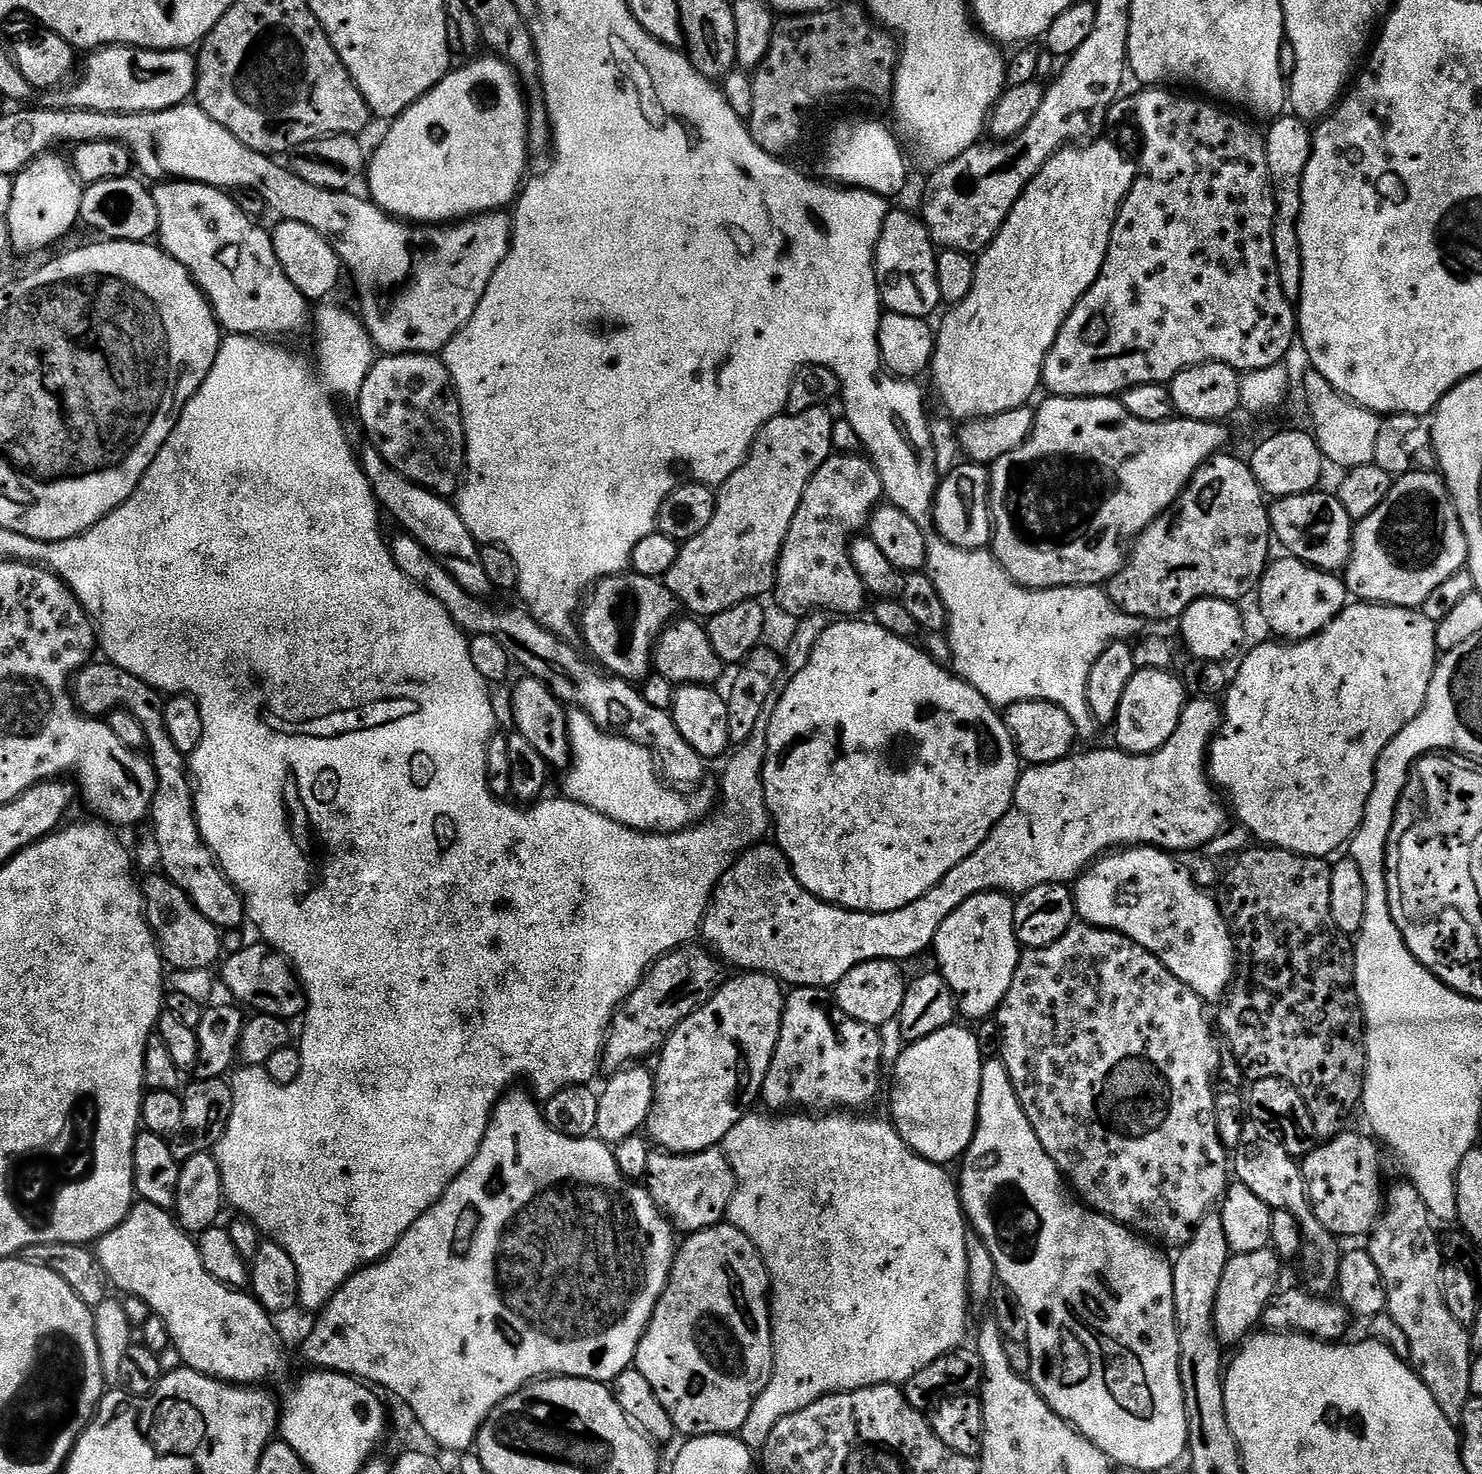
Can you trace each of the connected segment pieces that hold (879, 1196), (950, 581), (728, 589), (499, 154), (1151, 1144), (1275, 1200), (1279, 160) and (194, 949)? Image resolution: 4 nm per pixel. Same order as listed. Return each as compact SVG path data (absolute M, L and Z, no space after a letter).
M836 1110L831 1114L821 1115L820 1120L811 1120L808 1114L784 1114L781 1120L767 1120L764 1116L755 1116L749 1114L743 1116L740 1121L730 1130L730 1134L726 1134L722 1145L722 1151L728 1155L730 1166L736 1175L736 1189L732 1195L732 1201L728 1207L726 1217L727 1223L733 1224L738 1230L742 1230L742 1234L746 1234L746 1238L750 1238L750 1242L754 1242L754 1246L759 1250L760 1256L764 1260L764 1264L768 1267L768 1278L770 1281L770 1307L772 1310L772 1349L774 1350L774 1366L770 1374L770 1382L766 1386L766 1390L762 1390L762 1394L754 1402L754 1406L750 1406L750 1415L746 1417L746 1422L742 1422L738 1433L740 1439L747 1448L753 1450L762 1450L766 1446L766 1438L770 1438L770 1430L774 1430L774 1426L778 1422L782 1422L782 1418L786 1418L786 1414L798 1414L798 1410L806 1410L806 1406L810 1406L810 1402L818 1402L818 1398L829 1396L831 1392L849 1392L850 1390L862 1390L866 1386L878 1386L879 1384L894 1384L903 1386L910 1378L914 1378L914 1374L918 1374L918 1370L922 1370L926 1366L930 1366L930 1362L934 1362L938 1358L942 1358L942 1354L953 1352L955 1348L961 1347L965 1343L964 1335L968 1332L968 1308L970 1309L970 1297L968 1294L968 1255L966 1254L966 1234L970 1231L969 1225L966 1223L964 1210L960 1206L960 1189L957 1181L948 1173L949 1169L942 1164L935 1164L926 1158L916 1155L916 1151L910 1146L906 1146L906 1142L896 1132L896 1127L887 1119L884 1120L855 1120L855 1115L849 1114L844 1110Z
M934 534L928 536L926 575L934 582L948 611L951 671L974 686L993 709L1003 710L1009 704L1023 700L1049 700L1070 714L1070 722L1074 722L1076 735L1081 741L1090 739L1098 731L1094 714L1090 714L1086 702L1090 670L1094 662L1098 662L1098 654L1102 654L1109 644L1131 641L1131 636L1139 637L1139 632L1146 627L1144 617L1126 614L1100 586L1024 588L1012 581L991 551L979 552L979 547L961 546L948 540Z
M827 407L811 408L802 414L794 414L793 416L784 414L774 417L770 422L766 422L762 426L762 430L756 436L756 440L752 444L752 449L748 451L748 456L742 462L742 466L738 466L738 470L734 470L734 474L730 474L730 478L726 483L719 485L716 492L716 509L714 510L714 518L710 518L710 526L706 526L706 530L702 530L702 534L698 534L694 538L683 541L680 544L680 553L674 562L674 566L670 566L670 570L664 575L663 582L674 595L681 605L684 604L689 608L689 613L695 614L700 618L707 618L714 614L722 614L722 610L730 610L730 606L738 606L738 602L746 602L747 600L760 600L764 595L771 593L776 587L776 564L780 561L780 551L786 542L786 534L790 530L790 522L794 522L794 514L798 510L798 506L802 502L802 494L806 490L806 486L810 482L810 478L814 478L814 474L818 470L818 466L822 466L822 462L826 462L828 457L833 455L832 446L832 422L833 413L828 413Z
M487 54L488 56L484 56L481 60L472 60L469 59L467 62L469 64L464 64L459 68L459 66L453 67L451 71L449 71L447 76L442 78L442 82L438 82L433 88L426 93L422 99L418 102L414 102L409 108L406 109L403 114L396 117L395 120L391 121L390 127L392 128L389 130L388 133L384 136L384 141L381 142L380 145L376 148L376 153L371 153L370 159L367 161L366 164L366 181L368 180L368 192L367 195L370 197L372 203L377 204L381 210L384 212L389 212L391 216L397 217L402 220L406 220L411 222L413 225L416 226L444 226L447 225L449 222L459 222L465 218L471 218L473 216L479 216L481 212L495 212L497 210L504 210L509 207L517 199L518 193L521 191L522 185L525 183L526 175L524 176L524 171L528 168L528 163L530 163L530 157L528 155L528 104L526 103L526 92L525 89L522 87L521 81L518 79L515 72L512 71L512 67L501 60L499 56L495 54Z
M1080 922L1050 947L1033 948L1021 955L1014 970L1014 982L1010 982L1006 998L994 1013L994 1021L1000 1027L998 1056L1010 1074L1018 1102L1026 1118L1030 1118L1034 1134L1038 1134L1038 1142L1042 1142L1046 1154L1050 1154L1050 1158L1060 1167L1075 1195L1095 1212L1109 1216L1119 1224L1145 1224L1143 1235L1165 1249L1179 1250L1190 1242L1196 1225L1223 1201L1230 1183L1230 1152L1224 1147L1218 1134L1218 1122L1214 1118L1217 1089L1212 1088L1212 1083L1220 1068L1220 1052L1212 1041L1212 1028L1208 1025L1204 1008L1205 1001L1194 994L1190 986L1174 978L1174 974L1170 974L1170 970L1166 970L1166 966L1162 966L1162 962L1158 962L1150 950L1138 946L1138 942L1122 934Z
M1245 1142L1234 1149L1234 1176L1239 1183L1250 1186L1262 1202L1274 1210L1288 1211L1297 1220L1303 1236L1302 1259L1304 1258L1304 1280L1311 1291L1317 1294L1328 1294L1336 1288L1336 1279L1340 1270L1342 1255L1341 1241L1332 1232L1322 1226L1312 1204L1308 1201L1308 1187L1304 1181L1303 1167L1297 1157L1288 1153L1286 1146L1279 1142L1273 1144L1251 1144Z
M1281 114L1266 128L1266 162L1268 177L1272 180L1272 191L1276 197L1276 217L1274 218L1274 254L1278 266L1278 278L1282 294L1290 302L1300 299L1302 290L1302 266L1300 265L1300 211L1302 210L1302 180L1312 153L1313 129L1295 114Z
M157 874L148 881L143 881L142 891L146 901L148 924L156 933L156 943L160 946L161 956L173 969L211 969L212 963L221 959L221 929L215 928L206 918L202 918L202 914L190 902L188 895L173 880L163 874Z

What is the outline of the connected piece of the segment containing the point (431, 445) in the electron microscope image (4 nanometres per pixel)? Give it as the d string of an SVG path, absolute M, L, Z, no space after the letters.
M403 352L397 356L384 354L364 376L360 403L360 424L368 435L367 443L378 450L380 457L411 484L422 486L445 498L455 497L464 475L464 423L456 388L439 355L423 356Z

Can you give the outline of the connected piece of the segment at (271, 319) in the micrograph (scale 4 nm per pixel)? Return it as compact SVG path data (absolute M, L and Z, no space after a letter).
M160 182L152 188L152 197L158 206L160 231L159 247L170 253L192 275L192 280L204 291L212 306L216 322L225 333L261 338L292 336L299 328L309 327L310 301L300 293L298 286L286 278L278 254L274 254L272 233L259 228L257 221L241 210L225 189L209 184L191 182Z

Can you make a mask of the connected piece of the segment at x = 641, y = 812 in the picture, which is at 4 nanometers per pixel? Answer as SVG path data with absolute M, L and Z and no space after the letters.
M579 710L568 712L568 737L572 747L572 763L563 773L563 776L565 775L564 792L568 800L578 802L627 828L633 828L639 832L662 832L665 834L678 832L682 828L690 828L713 811L714 800L712 804L710 789L701 787L696 790L701 790L701 792L696 792L693 796L683 796L680 793L683 791L669 786L662 779L649 748L643 748L642 745L635 744L625 736L604 732L585 712Z

